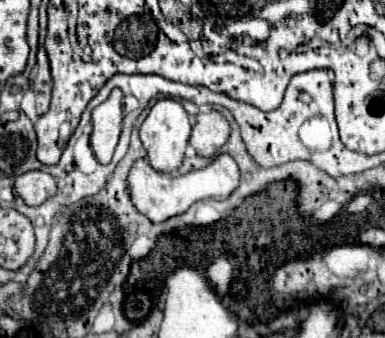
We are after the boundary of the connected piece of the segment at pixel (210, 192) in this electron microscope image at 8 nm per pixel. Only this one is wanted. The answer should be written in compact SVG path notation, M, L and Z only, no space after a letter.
M220 154L216 156L206 168L192 170L182 176L172 176L166 172L158 172L150 166L148 160L138 160L134 168L130 170L128 184L130 184L130 198L136 206L136 210L144 216L148 216L152 222L164 222L172 216L184 214L194 202L204 200L204 198L216 198L224 200L232 194L232 190L238 186L240 174L234 158L230 154Z

